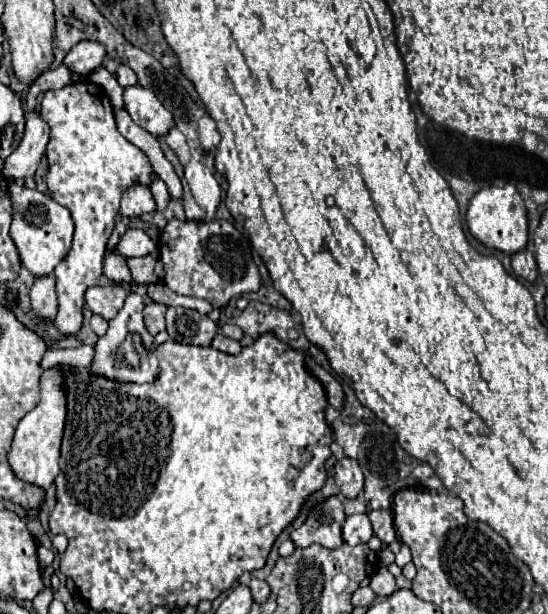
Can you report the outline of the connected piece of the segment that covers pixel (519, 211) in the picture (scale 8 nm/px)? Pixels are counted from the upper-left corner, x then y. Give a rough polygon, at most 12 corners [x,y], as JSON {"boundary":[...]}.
{"boundary":[[514,184],[482,188],[466,222],[484,246],[526,248],[528,214]]}

